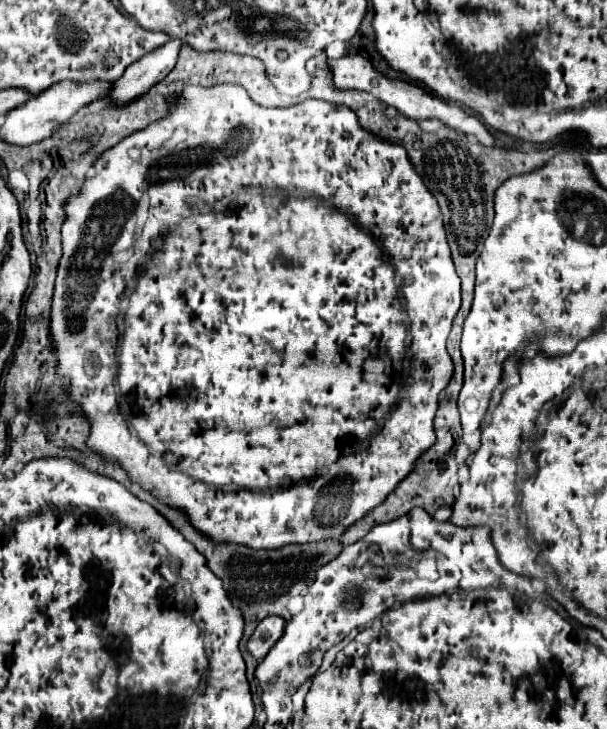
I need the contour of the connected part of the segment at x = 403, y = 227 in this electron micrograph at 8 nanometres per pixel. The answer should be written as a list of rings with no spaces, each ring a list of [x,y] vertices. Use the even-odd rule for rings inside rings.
[[[216,84],[216,86],[210,86],[210,88],[186,86],[180,94],[168,98],[168,114],[166,114],[164,118],[160,118],[158,122],[152,122],[152,124],[146,126],[144,130],[138,130],[138,132],[126,136],[126,138],[120,140],[116,146],[112,146],[112,148],[108,148],[106,152],[102,152],[100,158],[94,162],[94,168],[92,168],[92,170],[94,170],[94,172],[90,172],[90,174],[86,176],[86,180],[84,180],[84,184],[80,186],[80,190],[78,190],[76,194],[68,196],[66,202],[64,202],[66,218],[64,218],[62,230],[60,230],[60,232],[62,232],[62,258],[60,258],[60,262],[58,262],[56,286],[54,286],[54,296],[52,296],[52,304],[50,304],[50,326],[48,326],[48,336],[52,338],[52,344],[50,344],[50,346],[54,346],[54,348],[52,348],[52,354],[56,356],[56,376],[68,380],[68,384],[66,384],[66,388],[64,388],[66,400],[72,402],[72,404],[78,404],[80,410],[82,410],[82,414],[84,414],[84,418],[90,422],[90,436],[88,436],[88,440],[86,440],[88,450],[100,454],[100,456],[104,458],[104,462],[116,462],[116,464],[120,464],[120,466],[126,470],[128,478],[130,478],[134,484],[142,486],[146,492],[150,492],[152,496],[156,496],[162,504],[180,510],[180,512],[188,518],[188,524],[194,526],[198,532],[202,532],[202,534],[204,534],[208,540],[212,540],[214,544],[242,544],[242,546],[248,546],[248,548],[252,548],[252,550],[278,550],[278,548],[284,548],[284,546],[288,546],[288,544],[306,544],[306,542],[320,542],[320,540],[328,540],[328,538],[340,538],[340,536],[348,530],[348,526],[352,526],[354,522],[358,522],[358,520],[360,520],[366,512],[370,512],[374,506],[382,504],[382,502],[386,500],[386,496],[388,496],[408,474],[412,474],[414,462],[436,442],[432,422],[434,422],[434,414],[436,414],[436,410],[438,410],[438,396],[440,396],[440,392],[448,386],[448,382],[450,382],[450,378],[452,378],[452,374],[454,374],[454,366],[452,366],[450,354],[446,352],[446,338],[448,338],[448,334],[450,334],[452,320],[454,320],[456,312],[460,310],[460,278],[458,278],[458,274],[456,274],[456,270],[454,270],[454,264],[452,264],[452,258],[450,258],[450,248],[448,248],[448,242],[446,242],[446,230],[444,230],[444,224],[442,224],[442,212],[440,212],[440,208],[438,208],[438,202],[436,202],[434,194],[424,186],[424,180],[422,180],[422,178],[418,176],[418,172],[414,170],[414,166],[412,166],[412,162],[410,162],[410,158],[408,158],[404,146],[394,144],[394,142],[388,142],[388,140],[382,140],[382,138],[378,138],[376,134],[370,134],[368,130],[364,130],[364,128],[360,126],[356,114],[354,114],[350,108],[338,106],[338,104],[332,104],[332,102],[324,102],[324,100],[304,100],[304,102],[294,104],[294,106],[288,106],[288,108],[264,108],[264,106],[258,106],[258,104],[248,96],[248,92],[246,92],[242,86],[238,86],[238,84]],[[246,186],[268,186],[268,188],[298,190],[298,192],[302,192],[304,196],[318,196],[323,202],[320,202],[318,198],[294,198],[292,194],[288,194],[288,192],[284,192],[284,190],[264,190],[264,188],[260,188],[260,190],[244,190]],[[230,194],[238,194],[238,196],[232,198],[232,200],[220,200],[220,198],[230,196]],[[138,206],[144,208],[144,216],[142,216],[142,218],[140,218],[140,214],[138,214],[138,210],[136,210]],[[366,228],[380,240],[382,248],[392,256],[394,268],[392,268],[390,256],[384,254],[384,250],[380,248],[378,240],[376,240]],[[138,268],[140,268],[138,284],[136,284],[134,292],[128,294],[126,316],[122,316],[120,334],[118,334],[118,348],[116,348],[116,314],[120,314],[122,306],[90,306],[90,308],[88,308],[88,314],[84,314],[82,320],[78,320],[78,318],[68,318],[68,316],[64,314],[64,302],[66,302],[66,298],[70,296],[70,292],[94,292],[94,300],[92,300],[92,302],[96,302],[96,300],[118,300],[118,296],[124,292],[126,284],[134,282]],[[396,284],[400,286],[402,296],[404,296],[404,308],[406,308],[404,312],[408,314],[408,324],[410,324],[410,334],[412,335],[410,346],[408,346],[408,342],[406,342],[406,338],[408,338],[408,328],[406,328],[406,322],[404,322],[404,316],[402,316],[402,302],[400,302],[400,294],[398,294],[398,286],[396,286]],[[70,324],[74,324],[74,326],[80,324],[82,330],[80,330],[80,332],[70,332]],[[116,352],[118,352],[118,362],[120,362],[120,364],[118,364],[118,388],[120,388],[120,394],[122,394],[122,410],[124,410],[124,414],[130,418],[130,422],[132,422],[134,428],[132,428],[132,426],[128,428],[128,420],[118,412],[118,404],[116,404]],[[408,356],[410,358],[410,370],[406,372],[406,370],[404,370],[404,360],[408,360]],[[344,452],[346,452],[346,454],[352,452],[352,456],[340,458],[340,454],[344,454]],[[162,456],[174,458],[176,466],[170,466]],[[338,458],[340,458],[340,462],[338,462],[334,468],[338,468],[340,472],[344,472],[344,478],[342,478],[340,474],[334,476],[332,470],[328,470],[328,474],[320,474],[324,468],[328,468],[330,464],[334,464]],[[204,482],[206,482],[206,484],[212,484],[214,488],[224,488],[226,484],[236,484],[238,488],[246,488],[246,490],[232,490],[232,486],[228,486],[228,490],[222,490],[222,492],[220,492],[220,490],[212,490],[212,486],[204,486]],[[296,482],[300,482],[296,488],[284,488],[284,490],[280,490],[280,492],[276,492],[276,494],[262,494],[262,492],[260,492],[260,494],[254,496],[254,492],[248,492],[248,490],[266,490],[266,488],[272,488],[272,486],[292,486],[292,484],[296,484]]]

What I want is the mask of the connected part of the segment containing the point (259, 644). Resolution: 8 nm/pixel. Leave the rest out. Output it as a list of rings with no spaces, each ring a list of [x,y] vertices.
[[[268,616],[268,618],[264,618],[256,626],[254,634],[248,640],[248,652],[256,660],[262,660],[270,652],[270,648],[278,642],[278,638],[282,634],[284,634],[284,618],[280,618],[280,616]]]

